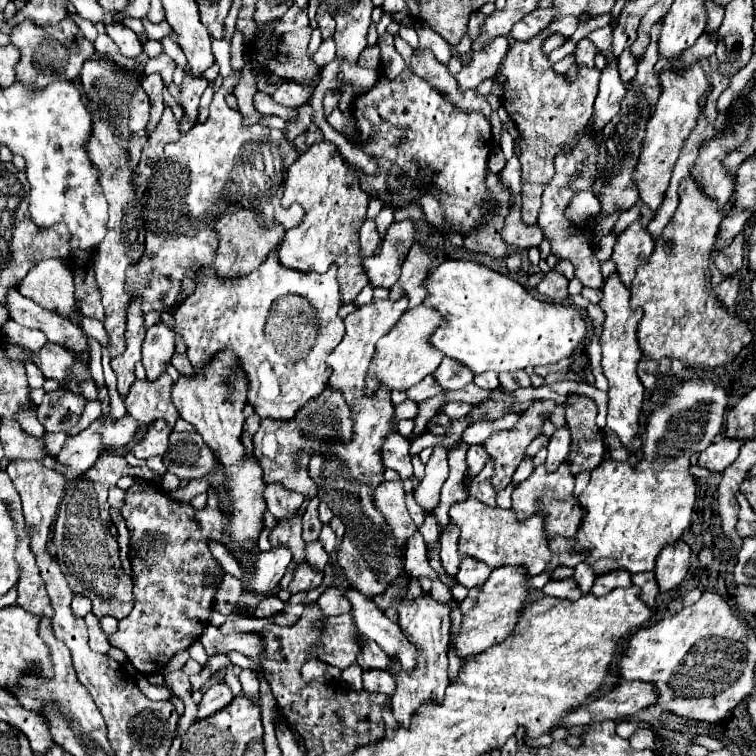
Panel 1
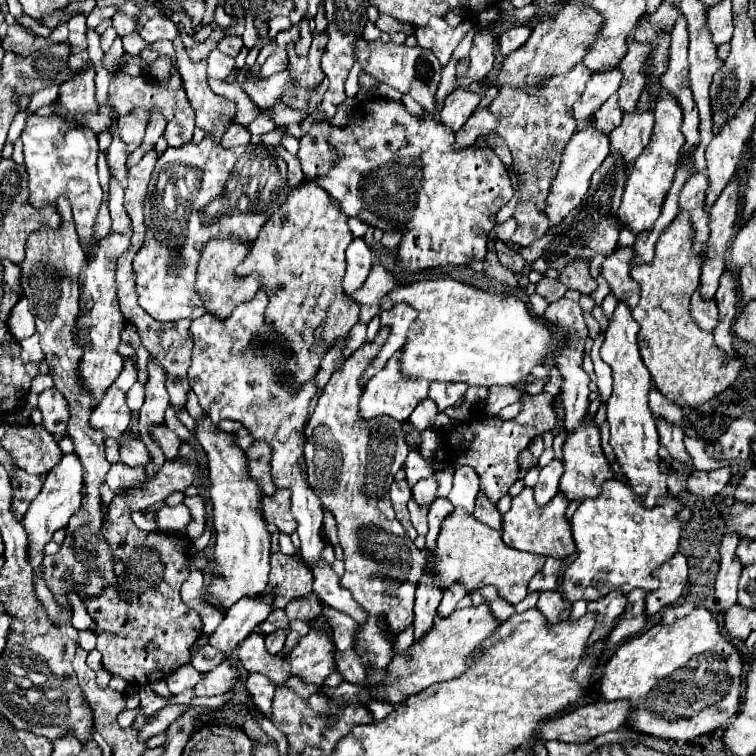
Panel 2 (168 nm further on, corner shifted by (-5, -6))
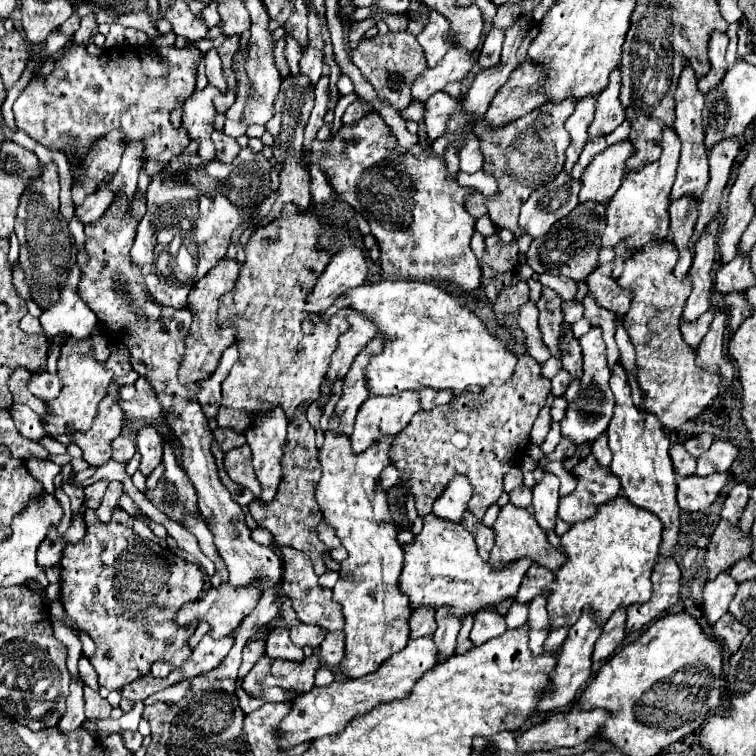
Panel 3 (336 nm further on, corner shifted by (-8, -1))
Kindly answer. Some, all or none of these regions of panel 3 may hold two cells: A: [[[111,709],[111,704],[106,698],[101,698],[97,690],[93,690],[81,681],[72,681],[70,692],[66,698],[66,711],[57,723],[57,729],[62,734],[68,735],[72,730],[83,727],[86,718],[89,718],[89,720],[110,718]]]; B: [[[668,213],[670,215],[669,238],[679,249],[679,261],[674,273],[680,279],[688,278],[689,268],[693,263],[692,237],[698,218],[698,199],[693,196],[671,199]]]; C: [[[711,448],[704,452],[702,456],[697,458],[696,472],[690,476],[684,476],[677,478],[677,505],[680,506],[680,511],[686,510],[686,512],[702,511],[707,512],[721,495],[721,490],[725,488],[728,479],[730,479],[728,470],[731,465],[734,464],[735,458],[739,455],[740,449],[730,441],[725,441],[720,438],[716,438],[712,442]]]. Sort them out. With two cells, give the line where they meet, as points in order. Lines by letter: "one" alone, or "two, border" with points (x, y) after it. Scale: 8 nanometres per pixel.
A: two, border (84, 684), (82, 686), (83, 713), (86, 717)
B: one
C: two, border (727, 472), (714, 471), (706, 475), (695, 474)

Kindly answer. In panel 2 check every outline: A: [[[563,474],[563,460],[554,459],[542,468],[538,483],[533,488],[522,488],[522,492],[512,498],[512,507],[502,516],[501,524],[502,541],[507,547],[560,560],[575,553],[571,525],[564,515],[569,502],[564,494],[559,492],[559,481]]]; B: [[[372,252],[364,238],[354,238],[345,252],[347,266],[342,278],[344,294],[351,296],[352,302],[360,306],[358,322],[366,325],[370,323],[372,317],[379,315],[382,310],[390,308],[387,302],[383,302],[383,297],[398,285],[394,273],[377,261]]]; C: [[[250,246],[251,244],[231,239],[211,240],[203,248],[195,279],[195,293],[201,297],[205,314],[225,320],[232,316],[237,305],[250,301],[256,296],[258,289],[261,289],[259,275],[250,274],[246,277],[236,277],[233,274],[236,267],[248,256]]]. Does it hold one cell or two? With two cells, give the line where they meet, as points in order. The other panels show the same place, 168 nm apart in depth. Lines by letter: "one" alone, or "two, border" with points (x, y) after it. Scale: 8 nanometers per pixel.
A: two, border (533, 488), (533, 499), (539, 506), (543, 506), (558, 491)
B: two, border (376, 261), (372, 264), (363, 283), (351, 296)
C: one

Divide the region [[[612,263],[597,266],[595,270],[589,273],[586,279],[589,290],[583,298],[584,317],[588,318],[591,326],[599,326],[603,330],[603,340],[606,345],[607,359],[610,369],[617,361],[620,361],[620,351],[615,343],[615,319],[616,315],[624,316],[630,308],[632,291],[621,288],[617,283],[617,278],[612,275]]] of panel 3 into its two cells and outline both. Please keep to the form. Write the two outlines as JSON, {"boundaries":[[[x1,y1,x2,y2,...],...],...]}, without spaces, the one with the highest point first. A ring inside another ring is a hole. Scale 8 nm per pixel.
{"boundaries":[[[606,263,590,272,586,279,588,292,597,300,598,305,615,315,624,316,630,308,632,291,619,286,612,270,612,263]],[[587,292,583,298,584,317,588,318,591,326,599,326,603,330,603,340,606,345,607,359,610,369,617,361,620,361,620,351,615,343,615,319,616,315,598,305,597,300,593,299,593,295]]]}

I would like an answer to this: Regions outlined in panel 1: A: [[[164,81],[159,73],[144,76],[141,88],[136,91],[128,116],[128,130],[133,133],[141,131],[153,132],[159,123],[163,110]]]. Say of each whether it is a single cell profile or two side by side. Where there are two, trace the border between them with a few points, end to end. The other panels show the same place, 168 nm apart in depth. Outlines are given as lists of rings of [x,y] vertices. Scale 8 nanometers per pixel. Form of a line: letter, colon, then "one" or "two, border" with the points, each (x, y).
A: two, border (141, 87), (150, 101), (146, 129)

